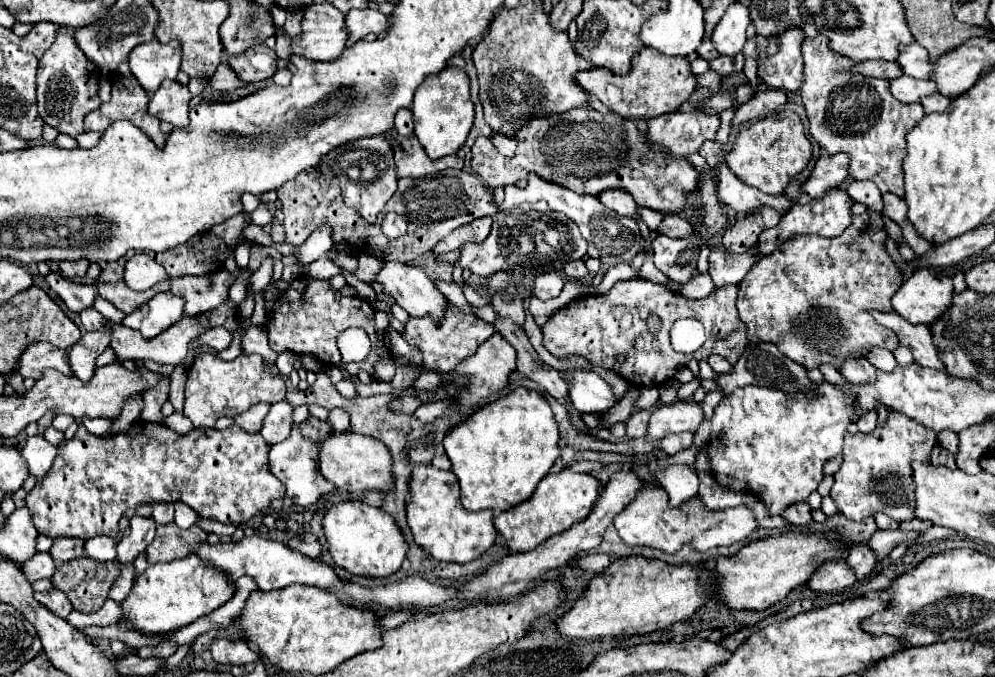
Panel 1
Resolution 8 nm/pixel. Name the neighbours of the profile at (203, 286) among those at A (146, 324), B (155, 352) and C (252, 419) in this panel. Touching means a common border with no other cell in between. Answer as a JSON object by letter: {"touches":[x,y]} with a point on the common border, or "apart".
{"A":{"touches":[182,298]},"B":{"touches":[195,315]},"C":"apart"}

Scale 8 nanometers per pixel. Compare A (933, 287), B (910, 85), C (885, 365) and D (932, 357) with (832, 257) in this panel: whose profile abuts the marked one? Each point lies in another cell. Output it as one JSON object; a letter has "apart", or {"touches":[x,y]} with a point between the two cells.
{"A":{"touches":[894,293]},"B":"apart","C":{"touches":[879,347]},"D":{"touches":[882,325]}}

